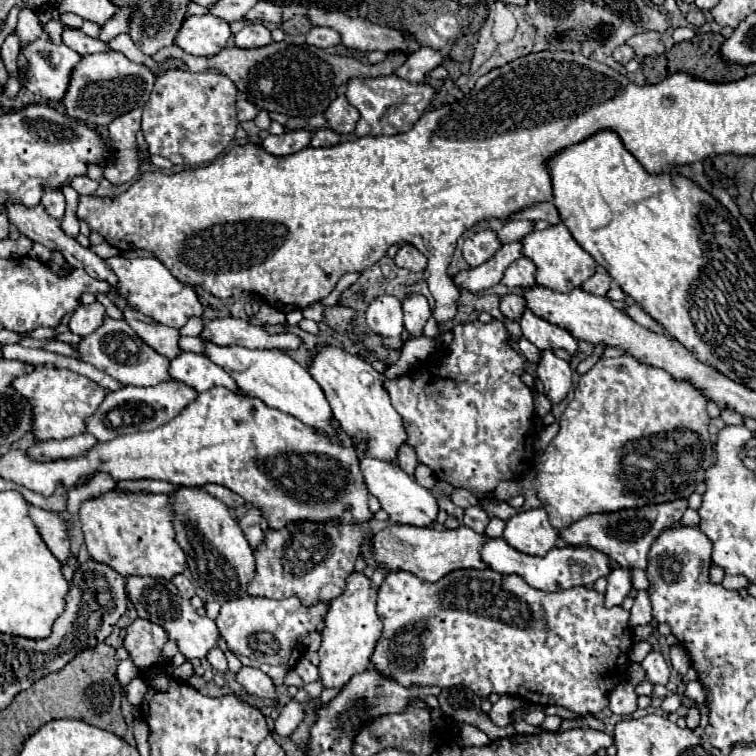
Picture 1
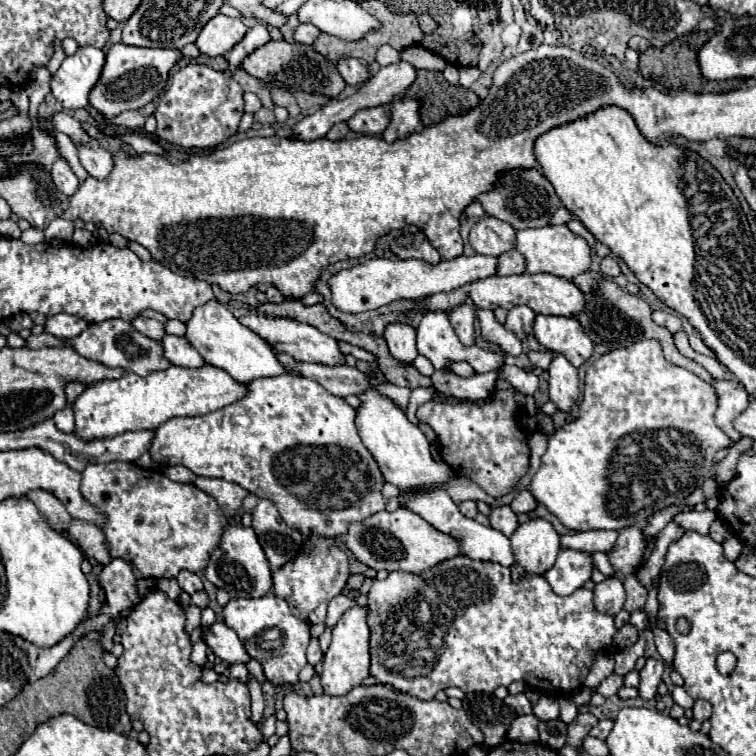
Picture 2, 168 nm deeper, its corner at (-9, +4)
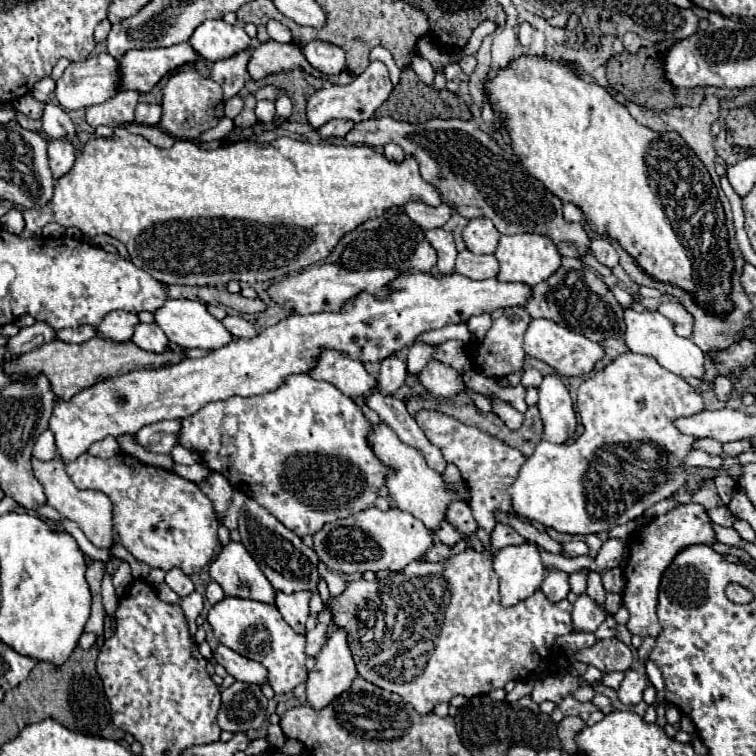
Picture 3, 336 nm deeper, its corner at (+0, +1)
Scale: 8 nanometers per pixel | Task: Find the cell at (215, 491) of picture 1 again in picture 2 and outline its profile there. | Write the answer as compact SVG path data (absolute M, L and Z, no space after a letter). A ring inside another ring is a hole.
M200 476L200 478L196 478L194 486L200 488L202 492L206 492L208 496L212 496L220 504L224 516L228 516L228 518L232 518L240 512L242 500L248 496L248 492L242 486L228 482L228 480L220 480L220 478L202 478Z

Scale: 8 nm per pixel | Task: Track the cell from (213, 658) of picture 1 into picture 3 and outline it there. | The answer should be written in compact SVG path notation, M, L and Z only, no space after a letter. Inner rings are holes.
M235 681L221 693L217 723L223 731L241 733L259 729L267 717L267 697L259 685Z

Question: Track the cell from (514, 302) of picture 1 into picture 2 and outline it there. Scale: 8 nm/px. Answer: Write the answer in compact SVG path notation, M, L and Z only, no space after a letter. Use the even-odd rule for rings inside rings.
M520 304L520 306L514 306L514 308L508 310L508 318L506 318L506 324L504 326L508 330L512 330L520 340L524 340L532 332L534 316L536 314L528 306Z

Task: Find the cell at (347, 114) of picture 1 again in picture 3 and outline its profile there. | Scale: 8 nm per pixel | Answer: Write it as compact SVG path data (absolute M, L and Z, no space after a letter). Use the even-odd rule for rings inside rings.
M391 117L367 119L357 123L345 137L353 145L383 147L397 143L405 155L415 157L421 169L421 177L435 185L443 203L451 205L455 213L465 219L487 217L493 221L499 233L541 233L547 235L561 257L583 259L589 249L589 235L581 223L569 223L563 219L563 203L557 195L531 177L521 161L501 149L495 139L483 131L475 121L461 119L429 119L425 123L401 123Z

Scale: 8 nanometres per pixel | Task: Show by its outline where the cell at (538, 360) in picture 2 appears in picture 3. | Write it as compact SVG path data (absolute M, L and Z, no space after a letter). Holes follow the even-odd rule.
M525 369L523 371L523 375L521 375L521 385L525 387L525 389L529 389L529 387L539 387L539 383L541 383L541 373L537 371L537 369Z

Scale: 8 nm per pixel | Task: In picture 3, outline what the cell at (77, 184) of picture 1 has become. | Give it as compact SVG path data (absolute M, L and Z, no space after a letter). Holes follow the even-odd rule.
M51 101L45 103L43 115L41 115L41 123L43 123L45 133L51 139L67 137L77 147L77 153L81 151L81 143L79 143L79 139L75 135L75 123L71 121L71 117L65 113L63 107L59 107L57 103L51 103Z

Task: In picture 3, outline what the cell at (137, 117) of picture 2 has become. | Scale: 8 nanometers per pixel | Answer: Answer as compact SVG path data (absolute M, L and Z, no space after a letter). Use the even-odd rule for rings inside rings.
M123 91L117 97L109 99L107 103L93 105L87 109L87 123L91 127L99 127L99 125L117 127L117 125L133 123L137 99L139 99L139 91Z

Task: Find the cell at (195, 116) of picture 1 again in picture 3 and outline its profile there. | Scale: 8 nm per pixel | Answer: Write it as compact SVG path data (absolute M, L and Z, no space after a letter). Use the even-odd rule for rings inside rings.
M177 71L169 77L163 89L163 119L161 127L177 139L197 139L203 131L217 125L223 117L223 89L209 77L201 77L197 71Z

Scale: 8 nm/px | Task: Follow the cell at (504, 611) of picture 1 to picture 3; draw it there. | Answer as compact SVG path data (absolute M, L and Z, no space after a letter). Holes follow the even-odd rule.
M467 549L441 563L411 561L403 571L391 573L387 579L353 579L339 597L329 597L323 607L331 611L333 623L347 633L359 675L385 691L399 693L419 715L431 713L437 703L449 703L455 695L475 697L501 689L507 681L527 679L541 661L555 669L559 655L553 641L573 631L573 605L567 599L551 603L537 591L515 607L499 605L493 559L485 551L475 549Z

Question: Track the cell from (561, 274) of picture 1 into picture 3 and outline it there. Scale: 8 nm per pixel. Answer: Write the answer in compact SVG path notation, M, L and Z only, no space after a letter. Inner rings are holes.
M521 233L521 235L501 235L499 245L495 249L495 259L499 261L499 281L509 281L509 283L527 283L527 285L537 285L551 277L559 267L561 267L561 257L555 249L555 245L545 237L545 235L531 235L531 233Z

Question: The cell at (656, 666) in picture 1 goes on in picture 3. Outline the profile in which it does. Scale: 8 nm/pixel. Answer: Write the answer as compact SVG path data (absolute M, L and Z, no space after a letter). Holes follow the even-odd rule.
M629 669L625 671L625 679L621 683L621 687L617 689L619 701L625 705L637 705L643 699L643 689L647 687L647 679L641 677L637 671Z

